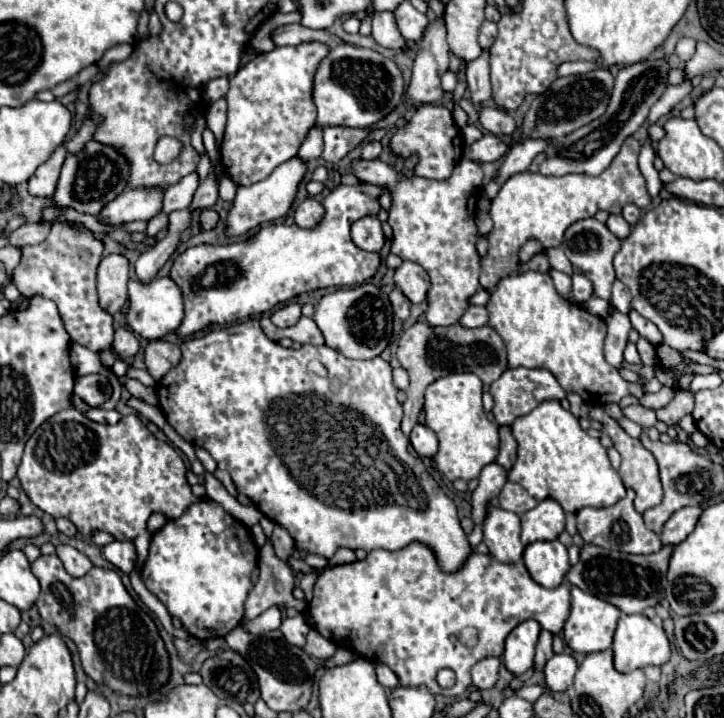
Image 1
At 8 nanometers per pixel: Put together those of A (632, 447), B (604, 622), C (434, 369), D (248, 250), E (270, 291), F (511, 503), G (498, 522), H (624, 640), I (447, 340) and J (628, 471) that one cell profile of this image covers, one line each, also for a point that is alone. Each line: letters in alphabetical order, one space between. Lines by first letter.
A J
B
C I
D E
F
G
H

